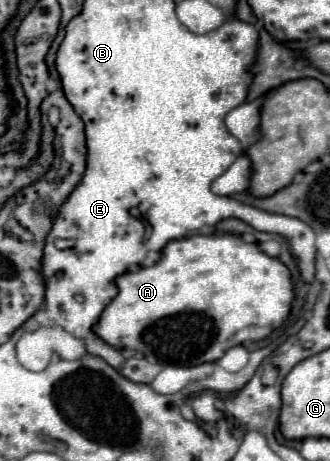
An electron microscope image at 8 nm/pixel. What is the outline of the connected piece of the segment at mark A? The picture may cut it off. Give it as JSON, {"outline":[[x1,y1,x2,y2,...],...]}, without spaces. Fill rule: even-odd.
{"outline":[[196,234,196,236,184,238,184,240,172,240,162,250,162,258,154,266,146,266,146,268,140,268,136,272,126,272,126,274,116,278,116,284,118,284,118,296,106,306,98,324,94,326,94,332,102,340,106,340,108,344,112,344,116,348,142,352,146,356,146,360,150,360,150,362,178,364,178,366,196,366,196,364,204,364,204,362,216,362,232,346,238,346,242,342,264,340,266,336,270,336,276,328,280,328,288,320,290,308,292,308,292,302,294,302,294,284,292,284,292,274,290,274,288,266,282,264,278,258,272,258,266,252,262,252,256,244,244,242,242,236,238,236,238,234,210,234,210,236]]}

